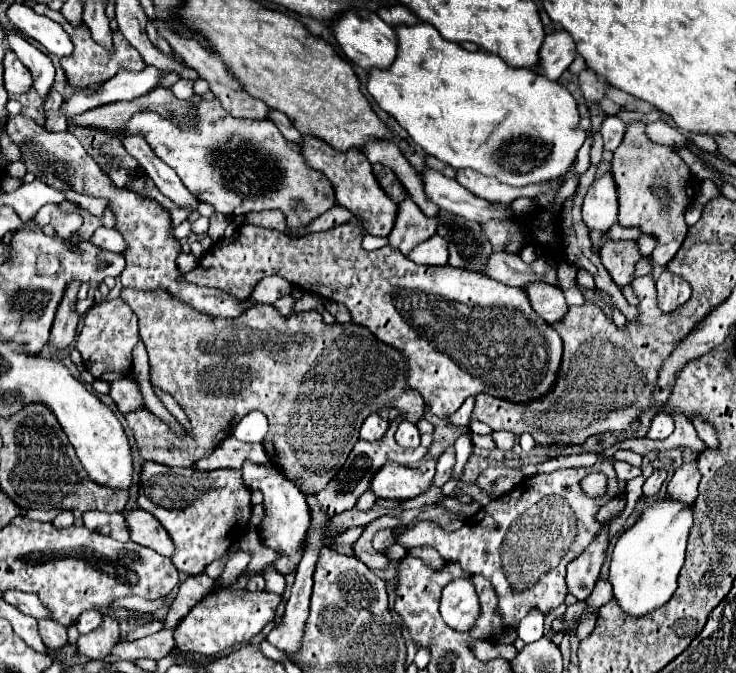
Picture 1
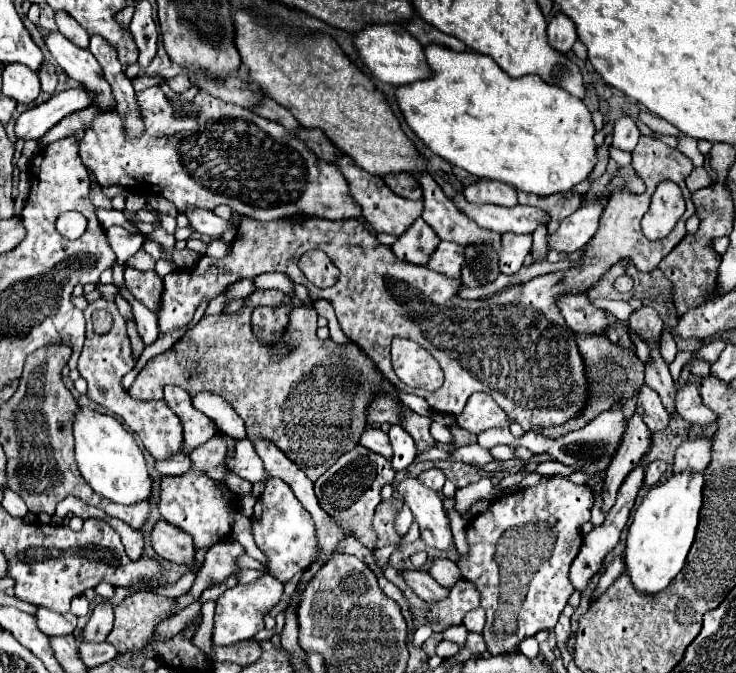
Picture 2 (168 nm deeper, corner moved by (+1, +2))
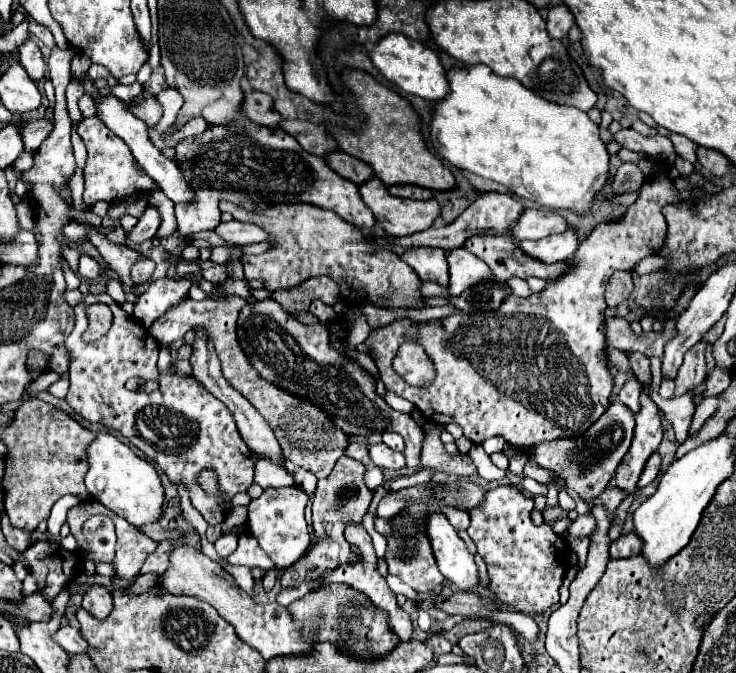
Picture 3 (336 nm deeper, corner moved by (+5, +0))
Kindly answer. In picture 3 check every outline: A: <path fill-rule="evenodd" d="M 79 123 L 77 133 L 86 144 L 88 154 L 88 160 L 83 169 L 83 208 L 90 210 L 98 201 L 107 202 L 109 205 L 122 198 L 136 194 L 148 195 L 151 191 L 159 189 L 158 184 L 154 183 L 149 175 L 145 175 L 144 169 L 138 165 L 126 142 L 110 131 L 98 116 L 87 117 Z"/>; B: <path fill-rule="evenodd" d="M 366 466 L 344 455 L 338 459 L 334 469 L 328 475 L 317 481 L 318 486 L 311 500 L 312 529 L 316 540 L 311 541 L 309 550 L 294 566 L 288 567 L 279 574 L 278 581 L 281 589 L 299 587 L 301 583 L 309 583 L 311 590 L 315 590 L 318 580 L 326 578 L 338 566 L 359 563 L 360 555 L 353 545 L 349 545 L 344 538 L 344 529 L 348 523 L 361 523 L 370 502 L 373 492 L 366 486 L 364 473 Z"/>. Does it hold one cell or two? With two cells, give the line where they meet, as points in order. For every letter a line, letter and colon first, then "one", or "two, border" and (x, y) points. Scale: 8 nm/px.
A: one
B: one

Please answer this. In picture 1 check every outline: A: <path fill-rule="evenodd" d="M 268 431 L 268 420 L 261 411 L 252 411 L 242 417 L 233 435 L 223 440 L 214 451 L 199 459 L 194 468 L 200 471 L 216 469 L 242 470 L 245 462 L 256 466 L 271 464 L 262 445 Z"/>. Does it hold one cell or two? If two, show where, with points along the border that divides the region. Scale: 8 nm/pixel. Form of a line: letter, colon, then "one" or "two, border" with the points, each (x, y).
A: two, border (232, 436), (239, 441), (261, 443)

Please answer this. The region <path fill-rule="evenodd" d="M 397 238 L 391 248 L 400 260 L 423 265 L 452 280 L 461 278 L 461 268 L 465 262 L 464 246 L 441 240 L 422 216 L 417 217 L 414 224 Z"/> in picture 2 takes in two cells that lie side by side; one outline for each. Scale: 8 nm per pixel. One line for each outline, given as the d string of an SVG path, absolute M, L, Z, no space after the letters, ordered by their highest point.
M422 216L417 217L414 224L397 238L391 246L394 255L413 265L423 266L426 266L430 254L437 249L441 240Z
M440 240L437 249L430 254L425 267L431 271L443 273L443 276L451 277L452 280L457 280L461 278L461 268L464 262L464 246Z

